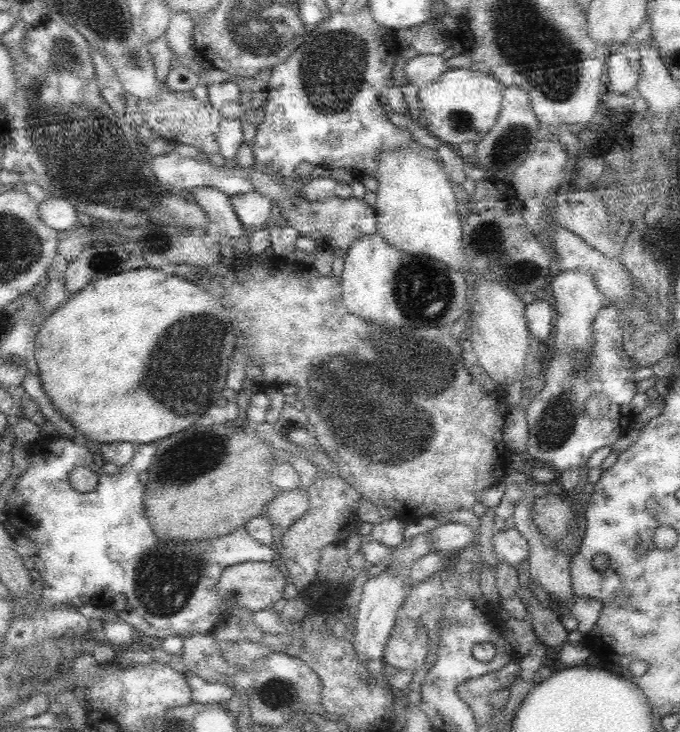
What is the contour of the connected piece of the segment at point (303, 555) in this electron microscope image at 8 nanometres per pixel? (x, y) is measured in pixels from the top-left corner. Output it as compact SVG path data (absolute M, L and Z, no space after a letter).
M320 464L314 465L318 472L312 486L306 489L308 510L284 532L280 542L280 563L285 568L288 580L295 584L300 593L317 580L322 551L328 545L344 543L350 533L356 532L362 523L356 513L360 493L348 485L346 480L337 476L334 470L328 472L320 467Z

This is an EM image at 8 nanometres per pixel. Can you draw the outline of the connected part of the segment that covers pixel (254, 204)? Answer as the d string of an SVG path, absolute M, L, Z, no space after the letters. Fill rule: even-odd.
M258 191L235 194L231 197L231 201L240 222L250 233L270 223L272 200Z

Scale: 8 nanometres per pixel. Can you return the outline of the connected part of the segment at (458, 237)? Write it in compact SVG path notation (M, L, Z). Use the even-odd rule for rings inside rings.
M394 149L383 152L378 159L378 181L375 213L377 233L382 235L388 244L402 251L402 253L414 254L414 256L426 256L442 260L454 270L466 268L472 270L472 256L466 254L463 240L463 218L458 212L457 197L452 182L446 171L442 169L440 161L424 157L420 151L412 149Z

